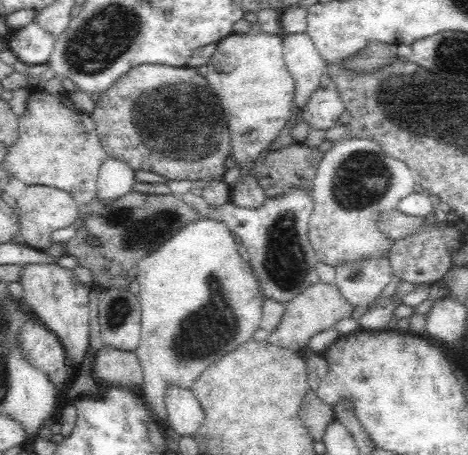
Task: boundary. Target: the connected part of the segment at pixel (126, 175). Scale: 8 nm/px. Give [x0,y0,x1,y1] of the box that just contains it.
[94,155,134,202]

